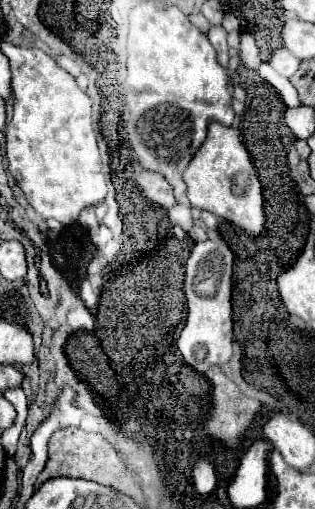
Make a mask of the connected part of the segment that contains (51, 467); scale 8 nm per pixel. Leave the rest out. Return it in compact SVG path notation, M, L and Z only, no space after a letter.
M82 429L56 431L56 435L50 439L46 467L38 475L34 489L38 489L44 481L54 477L80 477L108 485L108 441L98 433L86 433Z

